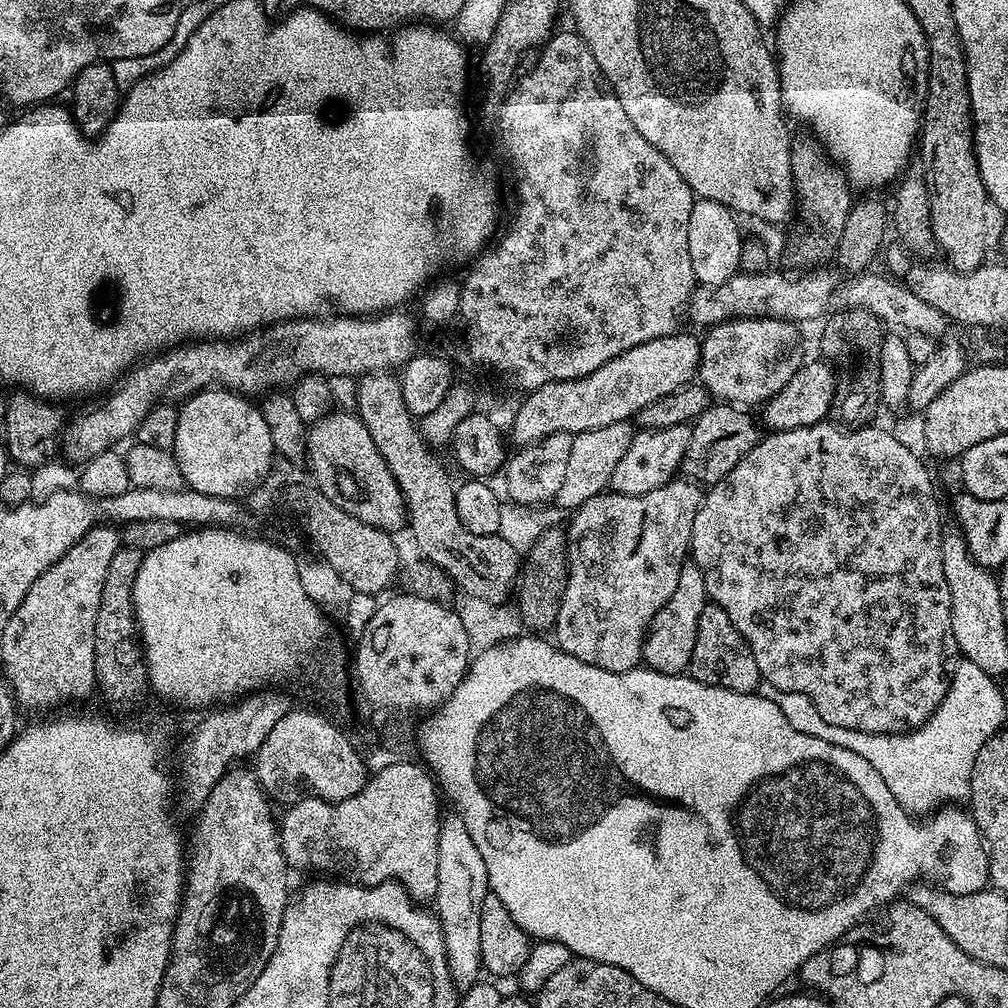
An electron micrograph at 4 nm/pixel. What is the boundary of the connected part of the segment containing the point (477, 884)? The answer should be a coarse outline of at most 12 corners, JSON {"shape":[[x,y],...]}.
{"shape":[[458,814],[440,821],[434,912],[448,973],[482,976],[486,862]]}

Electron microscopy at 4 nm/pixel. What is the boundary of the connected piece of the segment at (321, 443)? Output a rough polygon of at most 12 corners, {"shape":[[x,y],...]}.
{"shape":[[355,411],[308,428],[314,484],[389,534],[408,509]]}

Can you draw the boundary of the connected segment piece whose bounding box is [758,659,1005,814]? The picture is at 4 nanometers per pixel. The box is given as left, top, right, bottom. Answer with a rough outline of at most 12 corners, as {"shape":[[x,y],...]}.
{"shape":[[961,659],[939,710],[910,732],[830,726],[761,683],[786,722],[866,758],[909,814],[968,800],[1004,696]]}

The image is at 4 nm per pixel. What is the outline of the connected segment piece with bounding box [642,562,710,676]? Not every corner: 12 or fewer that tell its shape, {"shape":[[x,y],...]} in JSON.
{"shape":[[686,562],[644,636],[643,663],[688,672],[709,604],[702,570]]}

